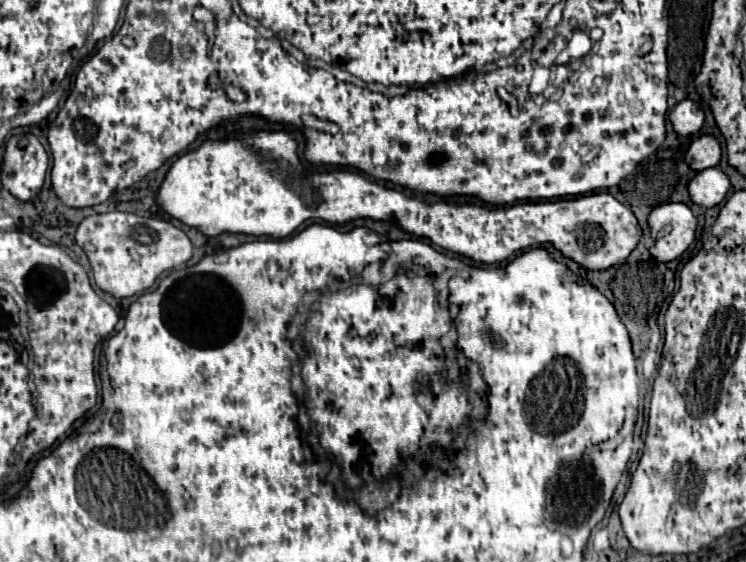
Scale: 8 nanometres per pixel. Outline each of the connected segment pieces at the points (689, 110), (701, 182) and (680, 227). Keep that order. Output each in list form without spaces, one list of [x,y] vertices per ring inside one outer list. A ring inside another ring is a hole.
[[[692,100],[678,102],[668,118],[670,118],[672,126],[674,126],[674,132],[678,132],[680,136],[696,134],[704,124],[704,112]]]
[[[706,168],[690,180],[688,194],[694,204],[712,208],[724,200],[728,188],[730,188],[730,182],[720,168]]]
[[[662,204],[650,212],[650,236],[654,240],[650,256],[656,262],[676,260],[696,234],[696,218],[686,204]]]

